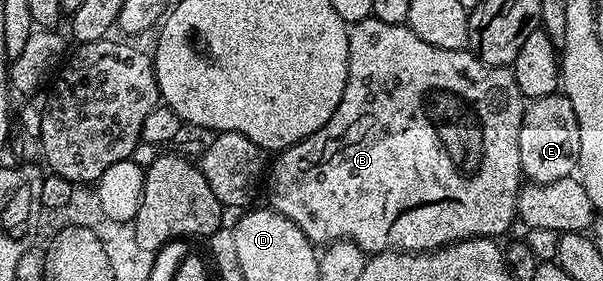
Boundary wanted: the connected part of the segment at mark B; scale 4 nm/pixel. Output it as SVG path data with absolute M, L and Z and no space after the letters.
M371 16L361 21L355 22L348 31L348 78L346 79L346 87L342 91L342 99L338 103L338 107L334 111L334 115L330 115L328 122L320 128L314 135L310 135L305 141L299 141L298 144L290 146L288 149L279 150L276 162L274 160L270 165L270 175L267 178L268 197L271 208L276 212L286 215L286 219L291 221L308 236L317 246L323 247L333 241L353 241L359 249L363 249L365 254L386 253L389 251L403 251L406 253L430 253L433 249L443 249L446 245L453 245L456 241L465 241L468 237L491 237L500 239L500 236L511 227L517 224L518 214L516 211L516 198L520 195L522 188L522 174L520 171L520 152L518 151L518 131L522 127L522 119L524 118L524 106L526 99L522 95L522 91L516 82L516 76L512 74L511 68L503 65L487 65L476 58L475 53L462 49L443 49L442 47L430 47L430 43L422 43L422 39L418 39L418 35L414 35L414 31L409 29L407 24L395 25L394 23L382 23L382 19Z

